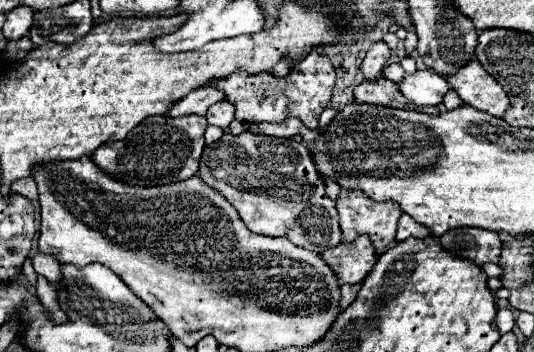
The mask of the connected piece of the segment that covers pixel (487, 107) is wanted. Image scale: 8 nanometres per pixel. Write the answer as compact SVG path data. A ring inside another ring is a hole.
M475 58L455 76L447 76L447 82L465 104L481 112L503 118L511 108L509 96L503 86L493 76L489 76Z

